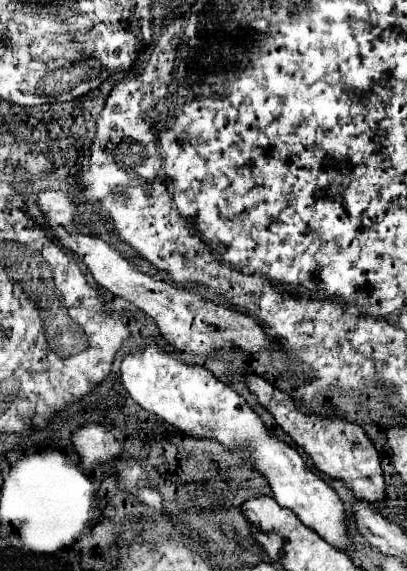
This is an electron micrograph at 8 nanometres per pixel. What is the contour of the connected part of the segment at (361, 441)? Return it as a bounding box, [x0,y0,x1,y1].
[243,372,385,502]

